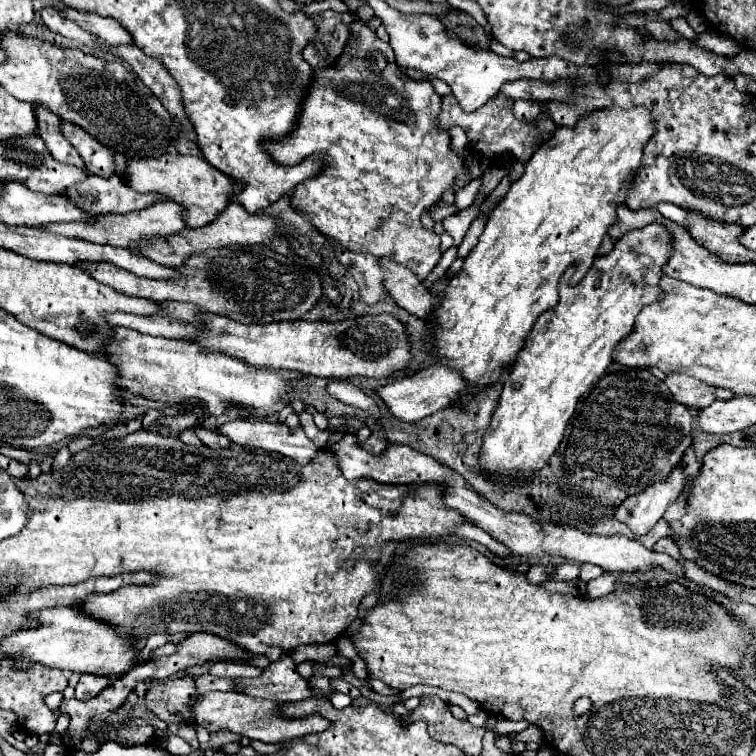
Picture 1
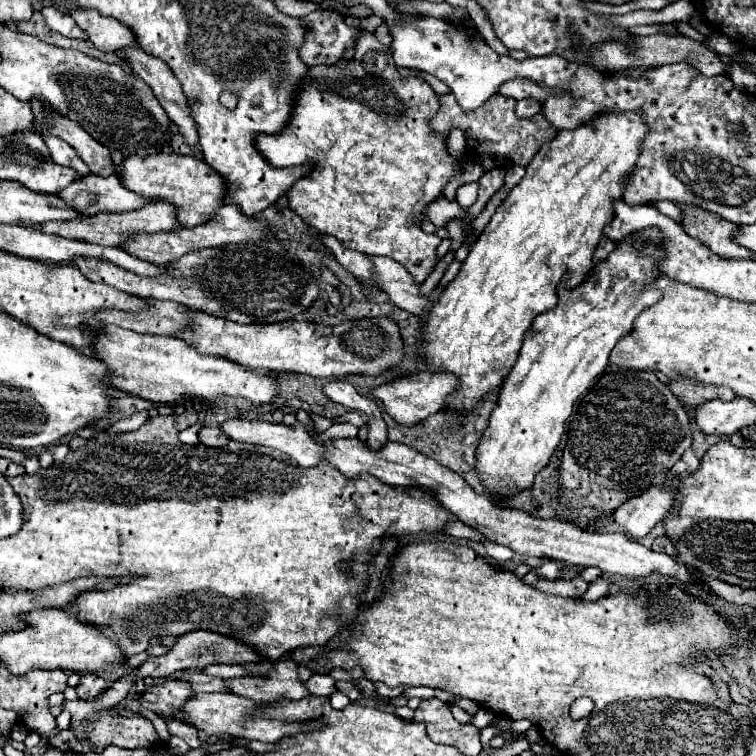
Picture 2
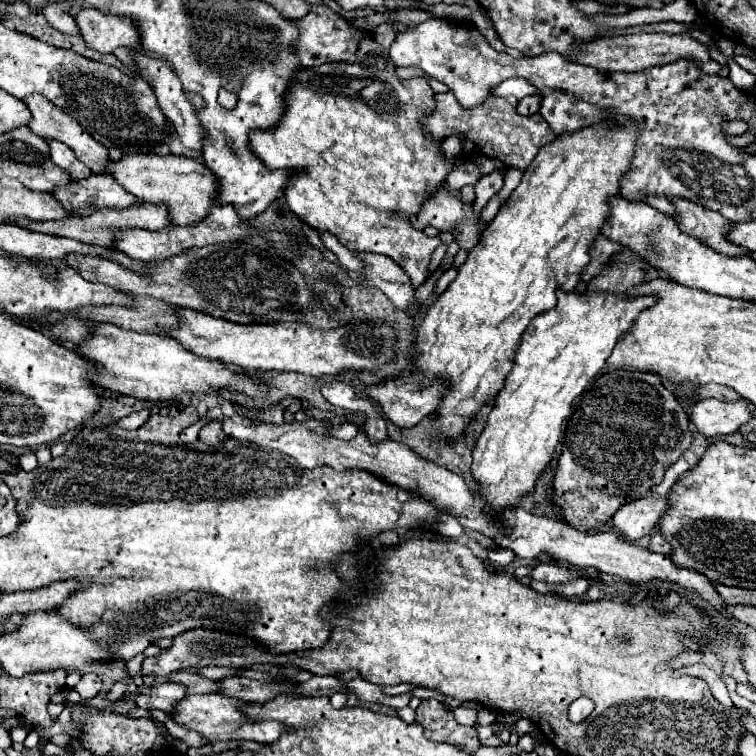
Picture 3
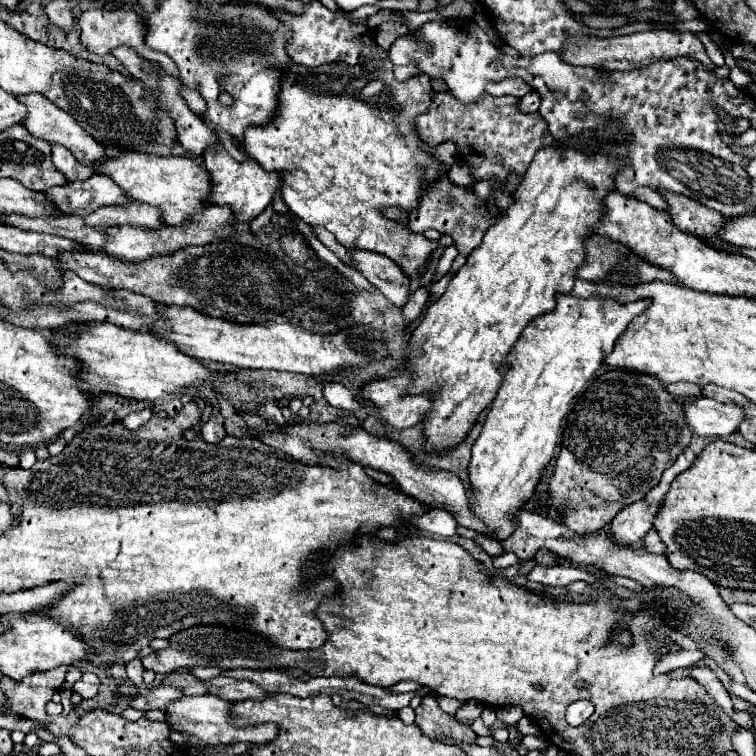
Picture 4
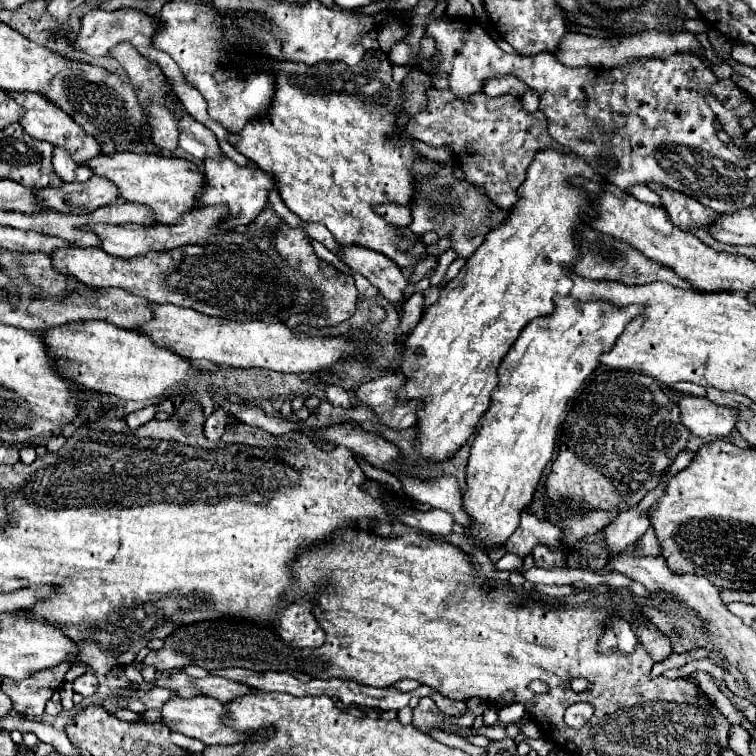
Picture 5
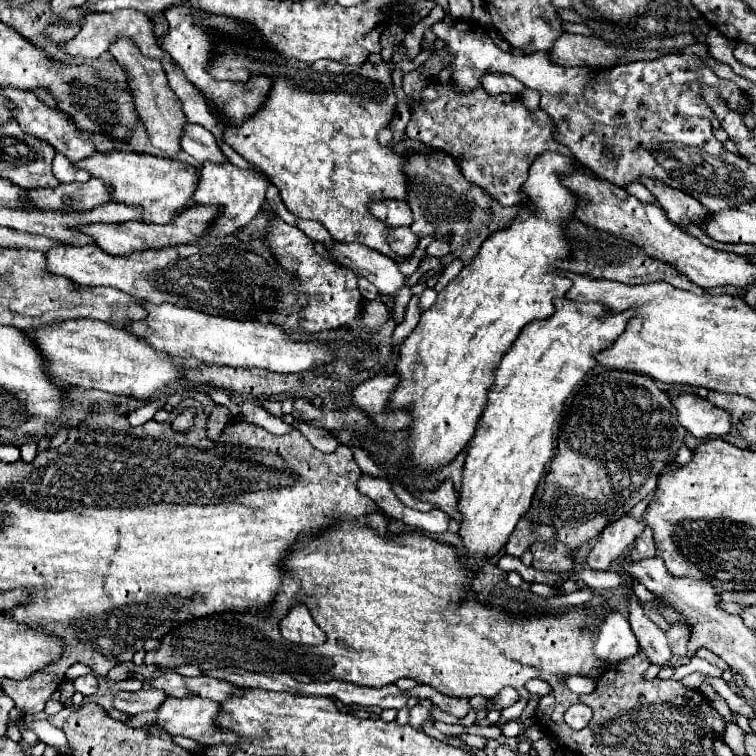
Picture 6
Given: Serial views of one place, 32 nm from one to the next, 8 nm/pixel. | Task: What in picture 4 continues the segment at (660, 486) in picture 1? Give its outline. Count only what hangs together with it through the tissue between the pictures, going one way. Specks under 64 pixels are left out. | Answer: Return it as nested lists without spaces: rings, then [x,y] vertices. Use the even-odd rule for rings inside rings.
[[[636,502],[616,514],[616,518],[608,526],[608,536],[620,546],[630,546],[652,528],[652,520],[658,512],[658,504]]]

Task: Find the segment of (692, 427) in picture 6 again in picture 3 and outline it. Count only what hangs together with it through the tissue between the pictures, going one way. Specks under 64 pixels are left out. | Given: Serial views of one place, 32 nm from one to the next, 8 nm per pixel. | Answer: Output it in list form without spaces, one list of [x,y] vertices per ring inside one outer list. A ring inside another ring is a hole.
[[[698,400],[686,408],[688,420],[706,438],[734,434],[742,424],[752,420],[746,402],[720,402],[720,400]]]

